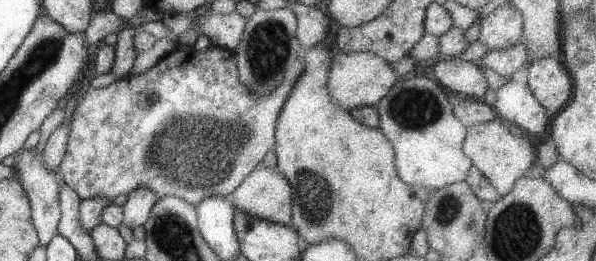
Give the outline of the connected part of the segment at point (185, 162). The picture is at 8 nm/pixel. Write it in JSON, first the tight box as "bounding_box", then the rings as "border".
{"bounding_box":[57,44,307,206],"border":[[[180,44],[180,46],[176,46],[173,51],[164,55],[142,74],[132,75],[128,73],[126,77],[111,82],[108,86],[101,89],[89,87],[81,97],[77,98],[76,106],[71,114],[72,120],[69,123],[66,150],[57,171],[60,175],[60,180],[68,185],[79,196],[80,200],[90,197],[102,197],[112,200],[118,194],[127,195],[137,186],[148,187],[155,194],[156,198],[164,195],[174,195],[194,206],[203,198],[212,195],[227,196],[246,178],[247,174],[250,174],[251,170],[254,170],[256,166],[261,164],[260,162],[264,158],[264,154],[268,150],[273,150],[275,122],[289,90],[293,87],[297,76],[301,72],[300,58],[302,58],[306,51],[307,49],[304,48],[298,51],[298,64],[294,68],[294,73],[284,77],[283,81],[265,97],[254,95],[241,85],[237,77],[237,64],[233,52],[212,45],[204,50],[197,51],[192,45]]]}

